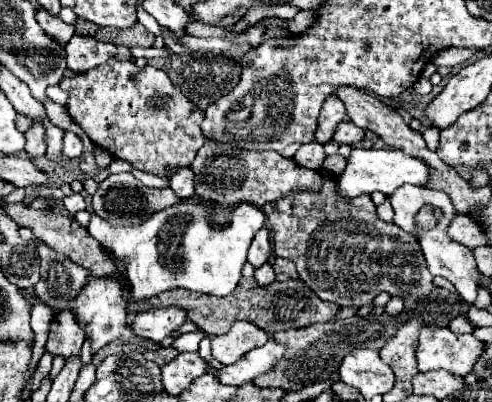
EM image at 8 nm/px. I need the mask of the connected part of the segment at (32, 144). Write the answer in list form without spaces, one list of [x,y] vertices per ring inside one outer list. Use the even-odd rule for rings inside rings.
[[[32,122],[30,130],[26,132],[26,152],[30,154],[30,160],[44,156],[46,152],[46,128],[42,122]]]

